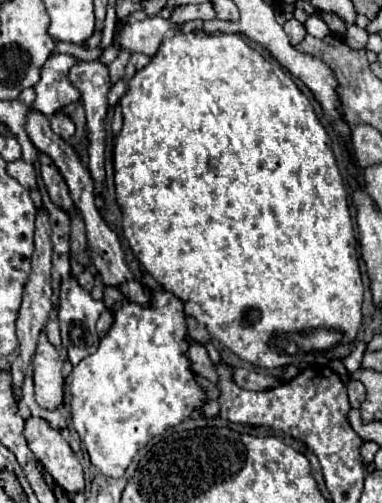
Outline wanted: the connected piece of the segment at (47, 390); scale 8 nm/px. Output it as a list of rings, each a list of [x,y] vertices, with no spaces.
[[[40,333],[38,349],[32,359],[34,367],[34,397],[36,403],[44,409],[56,409],[64,397],[64,379],[62,379],[62,359],[56,347],[46,339],[46,333]]]

